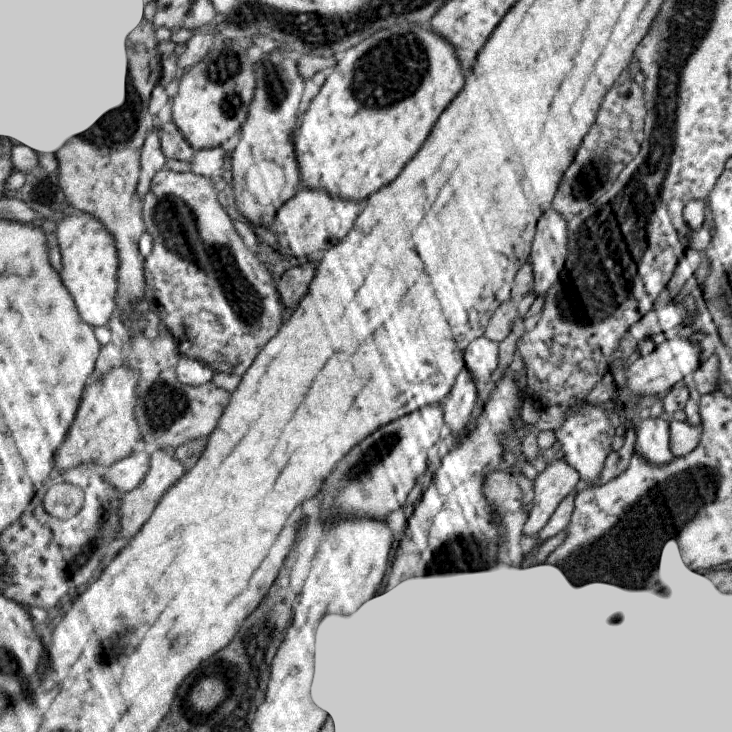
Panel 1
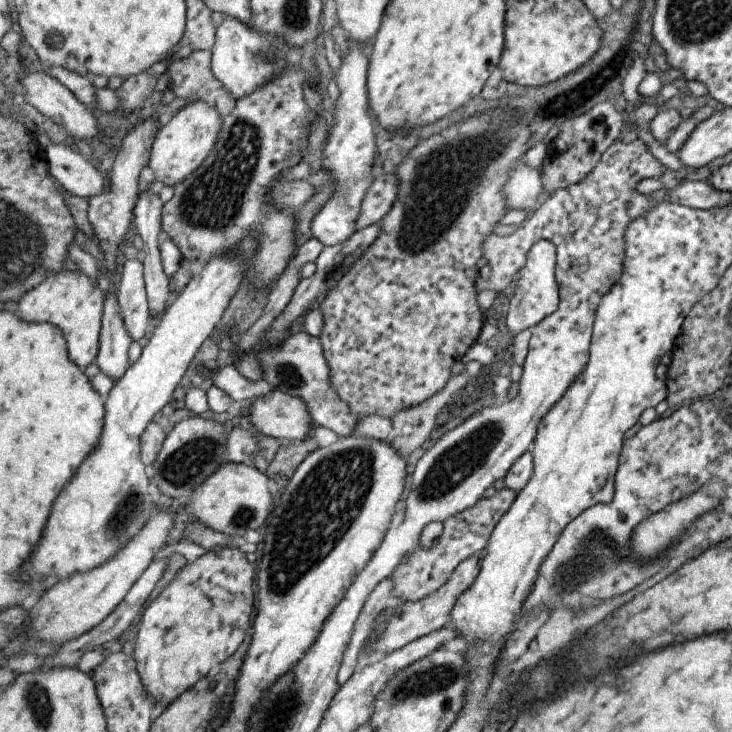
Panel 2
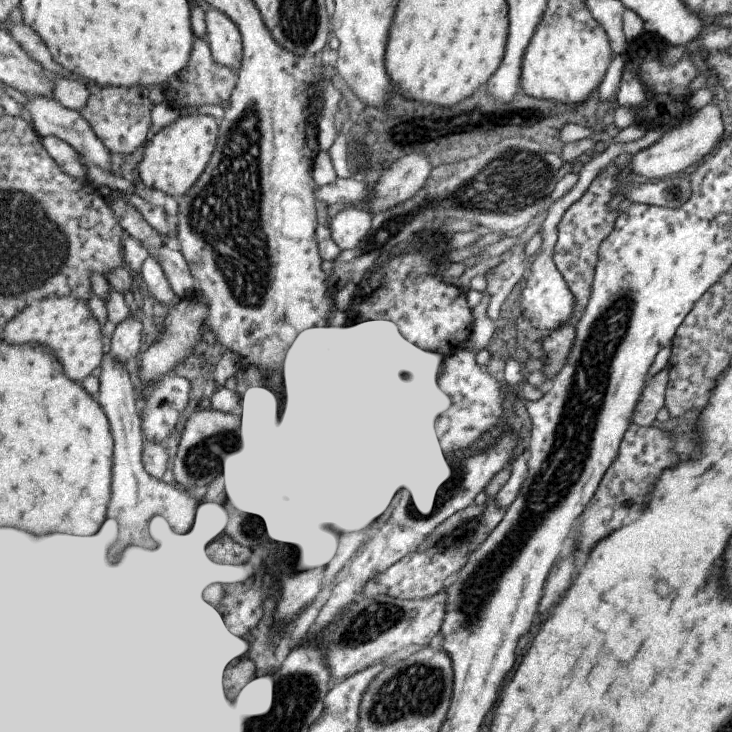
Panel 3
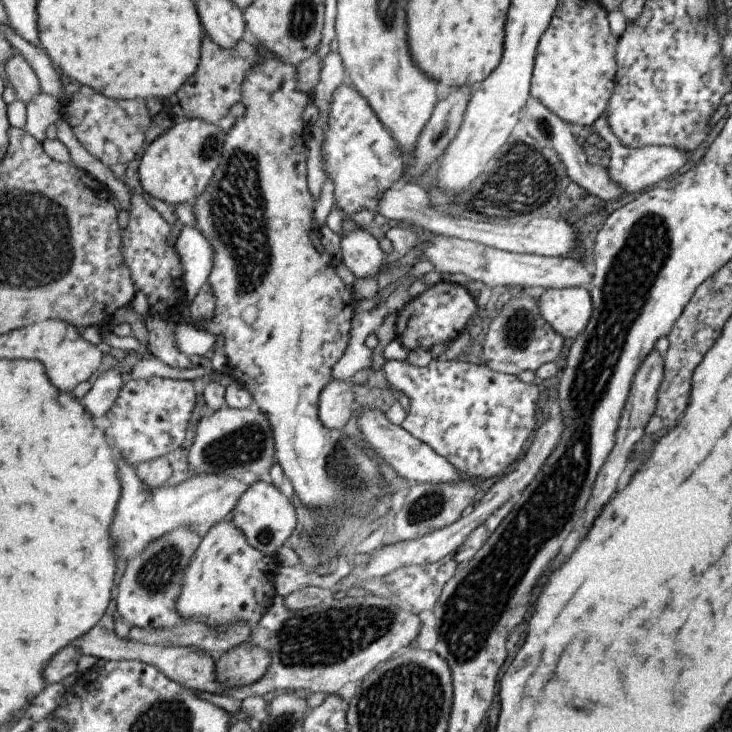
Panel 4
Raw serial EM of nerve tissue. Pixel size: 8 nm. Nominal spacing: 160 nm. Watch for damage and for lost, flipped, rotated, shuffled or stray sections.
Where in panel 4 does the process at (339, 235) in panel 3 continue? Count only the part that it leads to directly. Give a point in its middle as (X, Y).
(363, 254)

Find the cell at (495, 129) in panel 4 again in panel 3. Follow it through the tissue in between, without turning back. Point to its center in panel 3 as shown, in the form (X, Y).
(528, 1)

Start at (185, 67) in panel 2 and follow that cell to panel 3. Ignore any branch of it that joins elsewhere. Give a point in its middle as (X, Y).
(204, 82)

